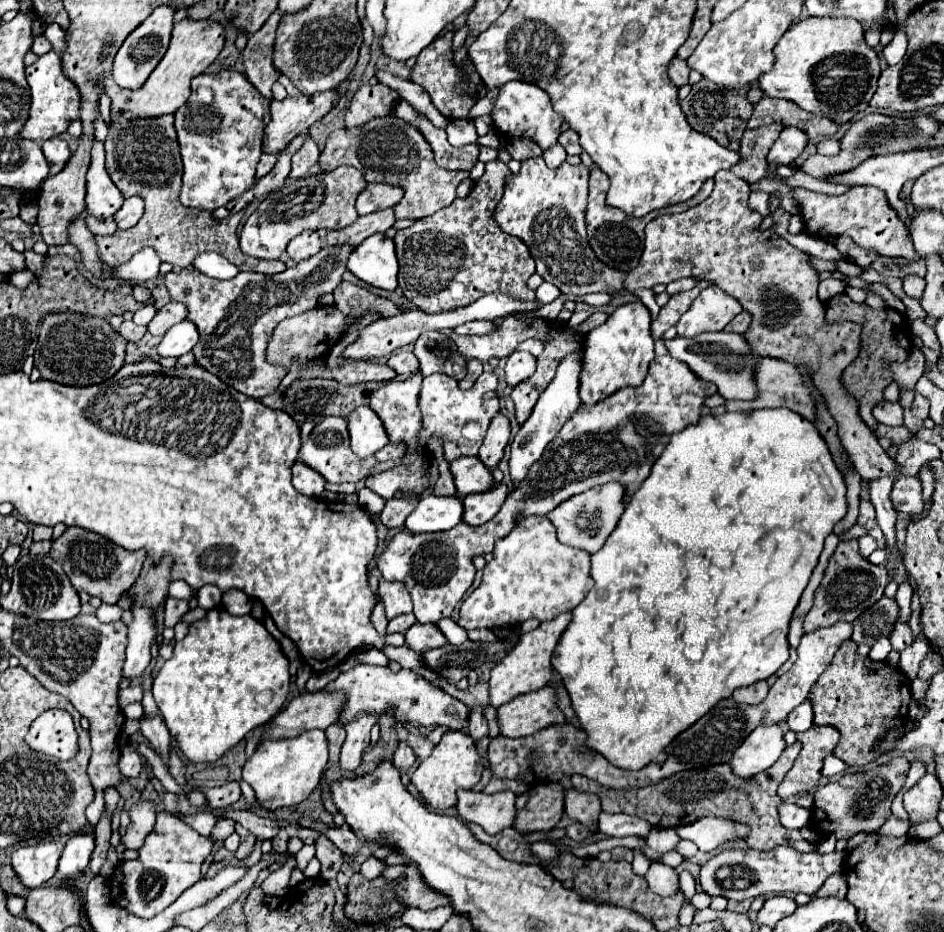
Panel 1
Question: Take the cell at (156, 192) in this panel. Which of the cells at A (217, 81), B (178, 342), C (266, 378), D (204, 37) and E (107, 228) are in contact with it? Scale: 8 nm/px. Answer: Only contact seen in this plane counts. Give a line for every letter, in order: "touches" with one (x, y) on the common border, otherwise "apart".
A: touches (182, 172)
B: apart
C: touches (263, 273)
D: touches (143, 116)
E: touches (108, 235)

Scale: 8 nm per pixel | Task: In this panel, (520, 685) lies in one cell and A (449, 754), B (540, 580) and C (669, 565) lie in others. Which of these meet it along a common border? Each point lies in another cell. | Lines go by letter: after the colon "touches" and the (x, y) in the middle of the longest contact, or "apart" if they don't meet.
A: apart
B: touches (556, 616)
C: touches (558, 643)

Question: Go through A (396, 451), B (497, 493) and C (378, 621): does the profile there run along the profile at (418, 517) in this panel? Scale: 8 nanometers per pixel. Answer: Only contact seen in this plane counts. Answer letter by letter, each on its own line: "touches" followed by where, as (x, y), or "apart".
A: apart
B: touches (463, 508)
C: apart

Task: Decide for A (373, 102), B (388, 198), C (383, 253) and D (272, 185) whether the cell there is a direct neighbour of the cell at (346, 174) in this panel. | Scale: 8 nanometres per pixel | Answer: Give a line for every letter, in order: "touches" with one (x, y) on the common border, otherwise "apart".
A: apart
B: touches (355, 200)
C: apart
D: touches (274, 191)

